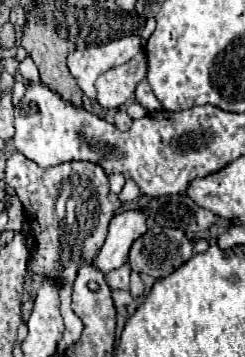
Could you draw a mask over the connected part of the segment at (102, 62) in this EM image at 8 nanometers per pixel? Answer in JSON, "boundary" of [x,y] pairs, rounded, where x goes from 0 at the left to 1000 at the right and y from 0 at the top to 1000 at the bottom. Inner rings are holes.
{"boundary":[[[502,101],[412,129],[306,134],[273,151],[273,190],[355,275],[388,275],[388,224],[412,202],[527,174],[584,134],[576,101]]]}

